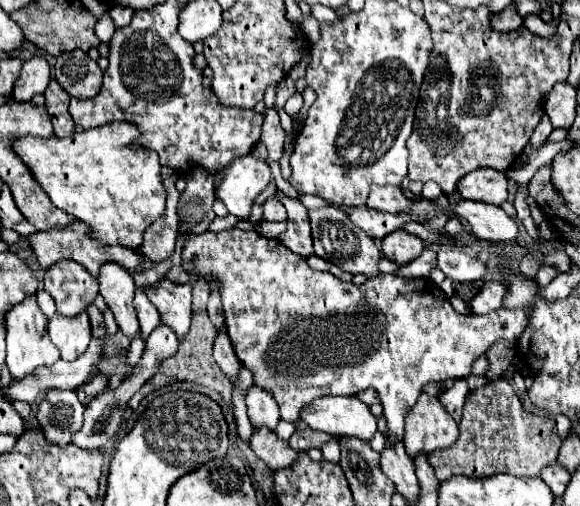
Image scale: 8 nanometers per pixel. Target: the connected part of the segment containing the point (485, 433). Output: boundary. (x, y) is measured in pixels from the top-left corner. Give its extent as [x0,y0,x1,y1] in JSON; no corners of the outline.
[428,380,562,482]

